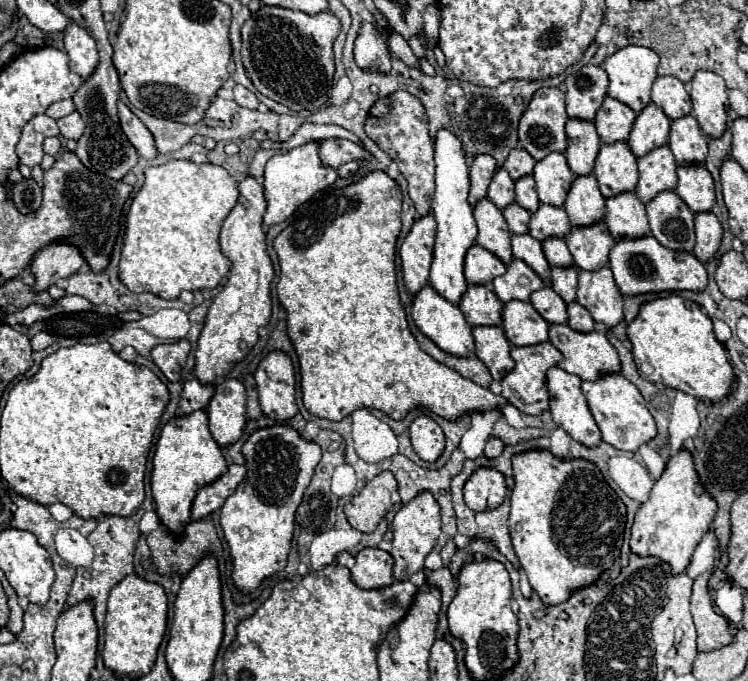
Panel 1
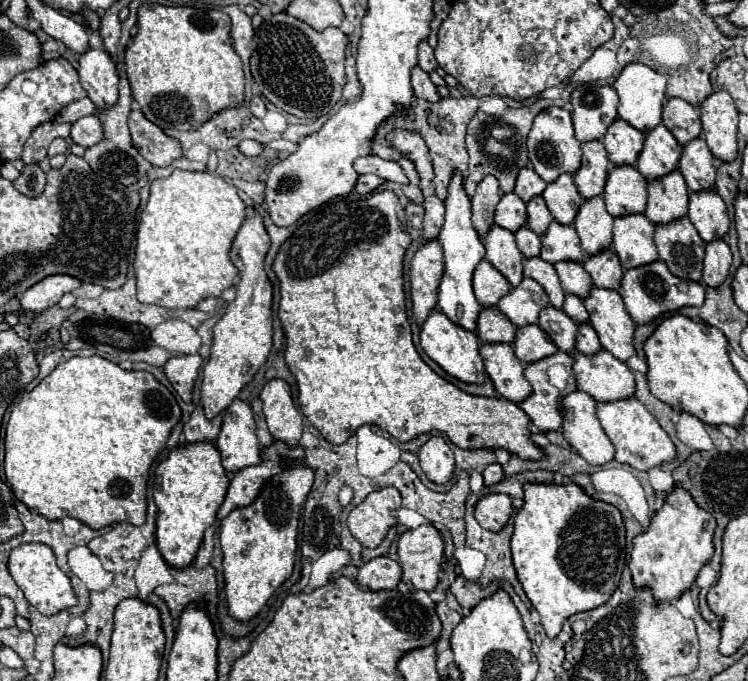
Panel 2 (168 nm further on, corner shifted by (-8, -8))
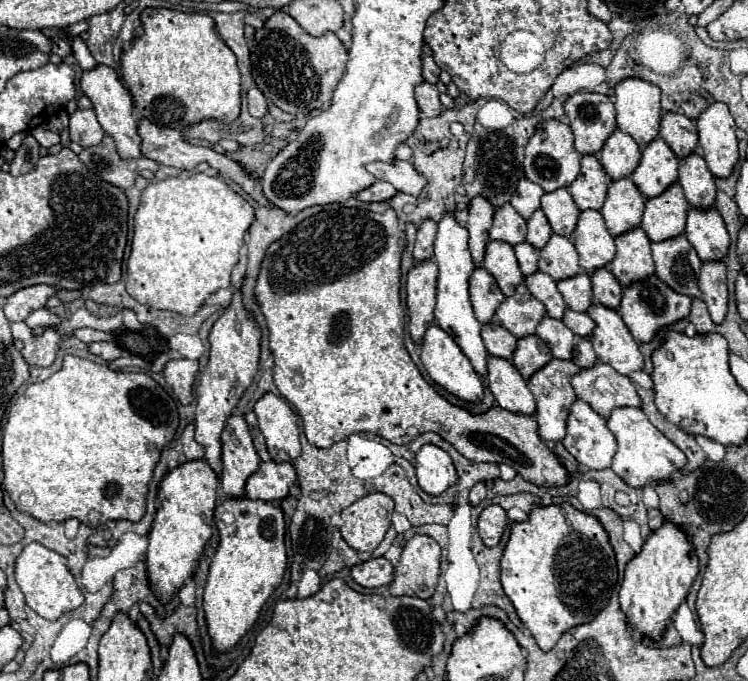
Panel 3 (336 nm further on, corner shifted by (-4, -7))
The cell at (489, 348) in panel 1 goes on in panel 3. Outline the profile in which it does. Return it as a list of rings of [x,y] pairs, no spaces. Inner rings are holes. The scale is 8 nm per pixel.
[[[494,355],[488,357],[488,387],[502,409],[534,415],[534,395],[510,359]]]

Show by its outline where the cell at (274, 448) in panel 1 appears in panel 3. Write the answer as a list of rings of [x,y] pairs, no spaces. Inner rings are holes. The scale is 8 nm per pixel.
[[[226,499],[216,507],[214,521],[220,533],[220,545],[210,563],[204,589],[204,611],[214,649],[228,651],[254,625],[262,605],[284,577],[288,565],[284,513],[278,505],[268,501]]]

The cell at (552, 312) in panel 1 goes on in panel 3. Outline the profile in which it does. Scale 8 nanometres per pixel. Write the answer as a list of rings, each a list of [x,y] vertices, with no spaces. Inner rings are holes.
[[[544,315],[544,319],[540,321],[540,325],[536,327],[536,335],[548,343],[548,347],[552,349],[552,355],[558,359],[570,359],[572,357],[572,349],[576,343],[574,333],[564,325],[564,321],[560,319],[552,319],[548,315]]]

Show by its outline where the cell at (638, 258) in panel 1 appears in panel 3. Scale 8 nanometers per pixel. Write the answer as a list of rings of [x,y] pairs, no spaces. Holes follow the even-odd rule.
[[[650,275],[646,279],[634,281],[628,287],[624,287],[624,295],[622,295],[622,303],[620,303],[618,313],[620,313],[622,321],[626,323],[626,327],[630,329],[632,337],[636,341],[640,341],[640,343],[646,343],[656,335],[656,331],[660,327],[688,317],[690,307],[692,307],[692,299],[688,295],[676,293],[660,277]]]

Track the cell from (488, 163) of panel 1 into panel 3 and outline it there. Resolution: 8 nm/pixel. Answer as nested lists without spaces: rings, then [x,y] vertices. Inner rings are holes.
[[[476,195],[472,201],[470,201],[470,207],[468,207],[468,223],[466,223],[466,229],[470,233],[470,253],[472,253],[472,259],[476,263],[476,267],[482,265],[482,259],[484,259],[484,249],[490,241],[488,237],[488,229],[490,229],[490,223],[492,223],[492,215],[494,215],[494,207],[488,199],[484,199],[482,195]]]

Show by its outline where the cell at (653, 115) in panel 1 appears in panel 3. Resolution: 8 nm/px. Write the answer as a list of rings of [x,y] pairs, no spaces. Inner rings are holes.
[[[656,137],[646,145],[640,165],[632,173],[632,181],[644,197],[656,197],[678,181],[678,161],[668,143]]]

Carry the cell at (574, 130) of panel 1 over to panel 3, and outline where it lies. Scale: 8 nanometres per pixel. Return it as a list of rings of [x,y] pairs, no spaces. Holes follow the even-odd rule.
[[[584,155],[580,175],[568,187],[580,211],[600,209],[606,199],[606,187],[608,187],[608,177],[604,173],[604,167],[598,155]]]

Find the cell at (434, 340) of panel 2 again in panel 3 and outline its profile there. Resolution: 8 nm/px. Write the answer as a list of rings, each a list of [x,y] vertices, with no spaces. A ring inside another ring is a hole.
[[[432,323],[424,335],[422,341],[422,351],[420,351],[420,359],[428,371],[428,375],[446,391],[454,393],[456,397],[464,399],[464,401],[480,401],[482,399],[482,379],[480,375],[474,371],[472,363],[468,361],[468,357],[462,353],[460,345],[444,331],[440,329],[436,323]]]

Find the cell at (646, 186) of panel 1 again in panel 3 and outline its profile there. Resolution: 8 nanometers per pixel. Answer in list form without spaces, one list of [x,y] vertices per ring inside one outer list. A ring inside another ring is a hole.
[[[672,183],[664,193],[646,201],[640,227],[646,231],[650,241],[662,241],[680,235],[686,227],[688,207],[690,205],[680,183]]]

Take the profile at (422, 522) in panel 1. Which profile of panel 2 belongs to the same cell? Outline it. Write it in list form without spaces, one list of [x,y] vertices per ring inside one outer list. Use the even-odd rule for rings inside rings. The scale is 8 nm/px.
[[[422,524],[416,530],[404,532],[398,540],[398,558],[402,566],[398,590],[432,592],[438,584],[442,556],[444,540],[432,524]]]

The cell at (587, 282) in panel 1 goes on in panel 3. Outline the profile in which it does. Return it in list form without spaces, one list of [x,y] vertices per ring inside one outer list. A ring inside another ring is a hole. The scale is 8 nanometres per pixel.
[[[596,303],[586,313],[596,323],[590,341],[602,363],[612,365],[622,375],[628,375],[644,367],[638,343],[632,339],[628,327],[624,325],[616,309]]]

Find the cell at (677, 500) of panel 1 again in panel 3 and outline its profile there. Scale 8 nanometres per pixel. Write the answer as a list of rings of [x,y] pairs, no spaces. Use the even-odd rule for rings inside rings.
[[[664,521],[660,529],[648,535],[642,551],[628,561],[620,587],[620,607],[636,631],[658,641],[662,637],[666,621],[670,621],[672,613],[686,599],[696,575],[698,555],[694,551],[690,535],[676,523]]]

